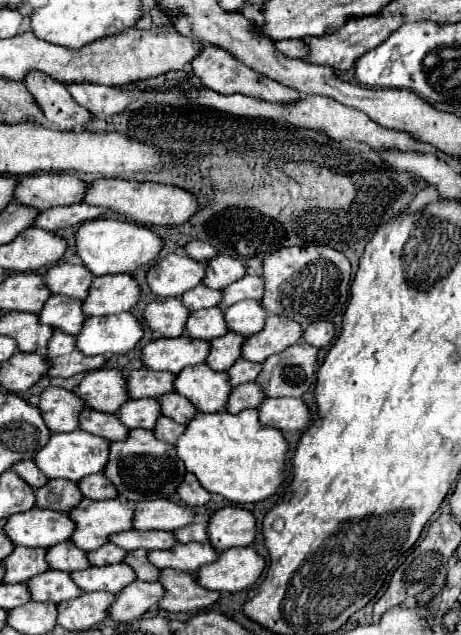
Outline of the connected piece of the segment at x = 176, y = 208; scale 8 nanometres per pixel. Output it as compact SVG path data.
M101 178L87 186L87 194L83 196L85 204L101 206L121 214L125 220L143 224L143 226L179 226L199 208L195 198L177 186L163 186L153 182L135 182L123 178Z

